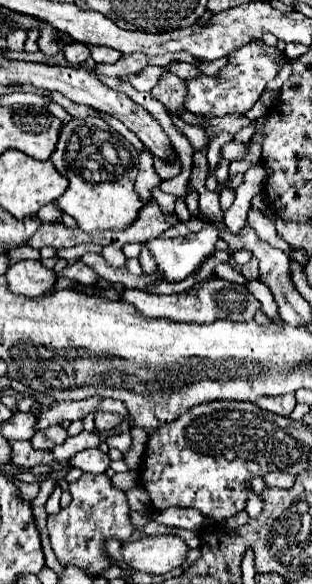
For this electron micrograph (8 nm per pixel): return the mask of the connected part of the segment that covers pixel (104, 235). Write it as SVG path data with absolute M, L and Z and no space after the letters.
M153 202L141 209L139 219L125 231L97 231L95 241L101 245L115 245L121 249L125 243L145 243L147 239L163 235L169 227L179 223L181 219L175 213L163 213L161 207Z

